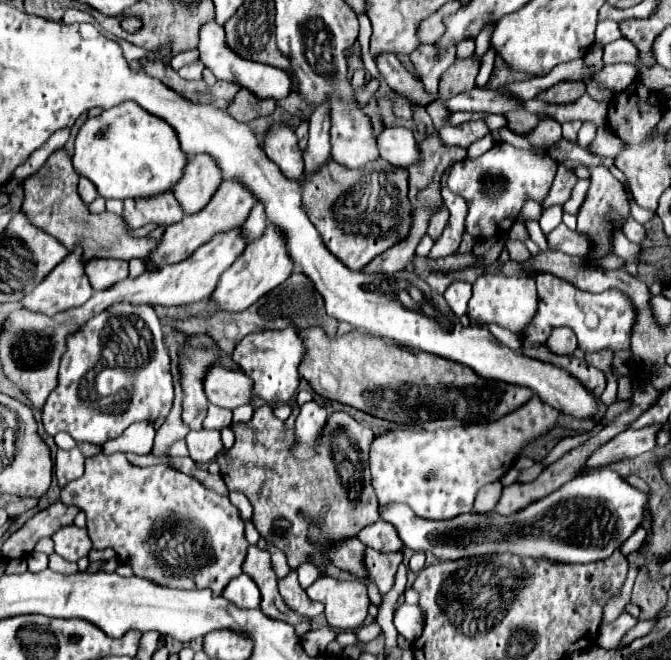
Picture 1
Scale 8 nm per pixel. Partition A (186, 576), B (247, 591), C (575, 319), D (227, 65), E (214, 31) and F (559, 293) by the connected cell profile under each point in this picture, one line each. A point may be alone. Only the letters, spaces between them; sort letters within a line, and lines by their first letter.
A
B
C F
D E

